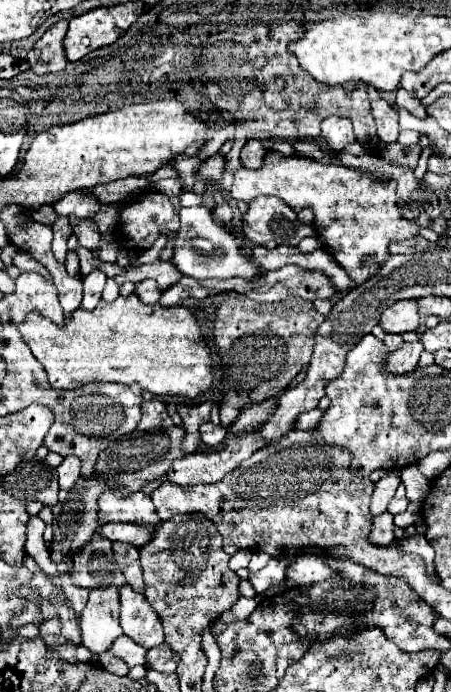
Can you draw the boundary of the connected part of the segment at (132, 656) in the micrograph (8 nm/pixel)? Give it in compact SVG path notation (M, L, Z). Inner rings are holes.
M121 635L117 641L113 641L113 647L109 649L109 653L125 659L125 663L129 663L133 667L133 665L145 665L145 653L147 651L143 647L139 647L137 643L129 641L129 637Z

